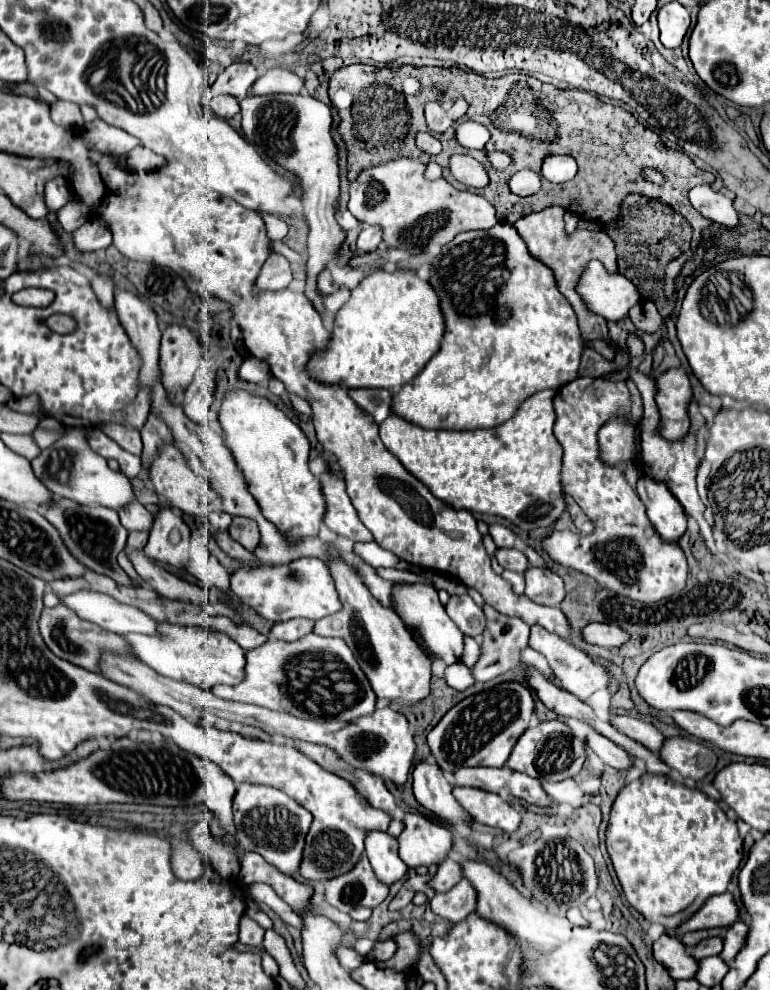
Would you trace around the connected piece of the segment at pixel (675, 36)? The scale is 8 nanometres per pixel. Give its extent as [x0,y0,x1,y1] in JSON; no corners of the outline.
[659,2,689,48]

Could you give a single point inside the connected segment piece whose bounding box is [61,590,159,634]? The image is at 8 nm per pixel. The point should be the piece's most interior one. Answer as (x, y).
(100, 609)

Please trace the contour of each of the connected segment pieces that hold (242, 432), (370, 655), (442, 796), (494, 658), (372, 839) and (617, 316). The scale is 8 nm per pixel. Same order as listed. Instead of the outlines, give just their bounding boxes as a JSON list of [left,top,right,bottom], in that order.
[[217,390,327,538],[313,562,431,706],[413,760,471,826],[473,606,529,683],[365,830,407,886],[575,260,641,322]]

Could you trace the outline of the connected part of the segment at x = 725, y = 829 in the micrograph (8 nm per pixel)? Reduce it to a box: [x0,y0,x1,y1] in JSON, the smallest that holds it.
[605,774,743,930]

